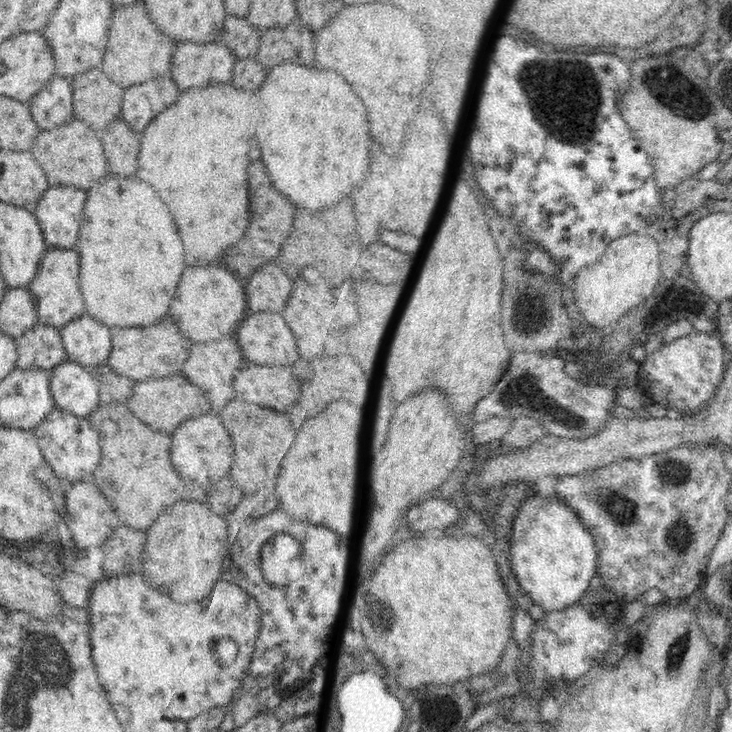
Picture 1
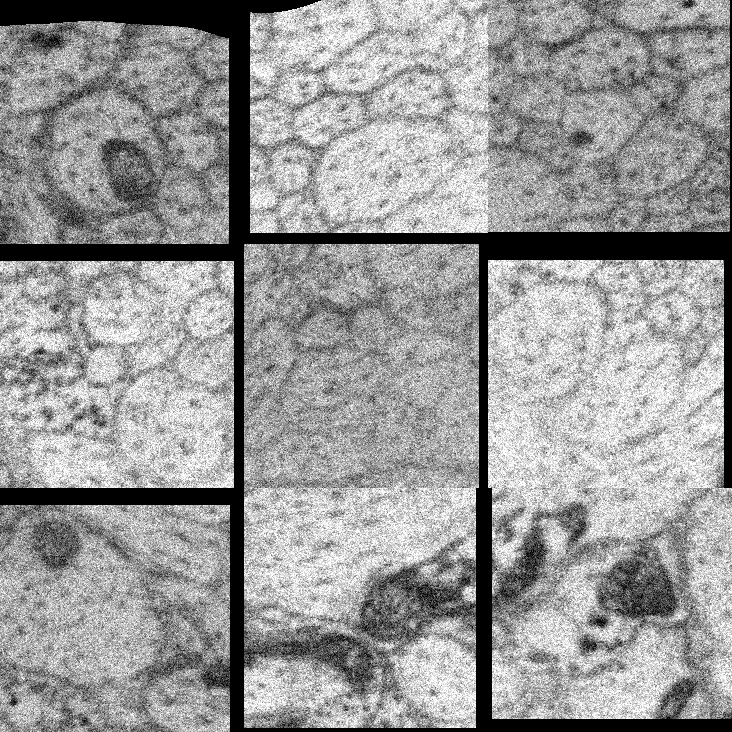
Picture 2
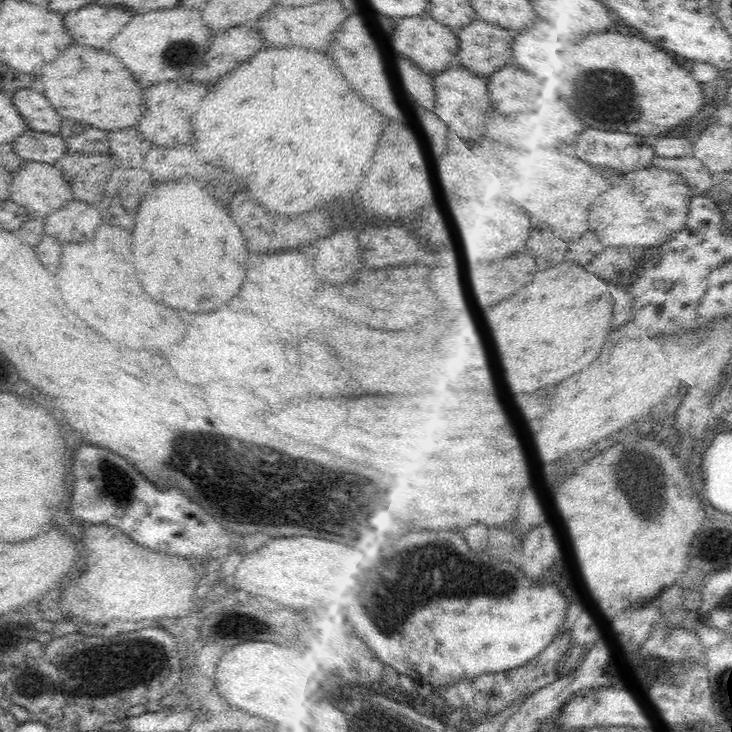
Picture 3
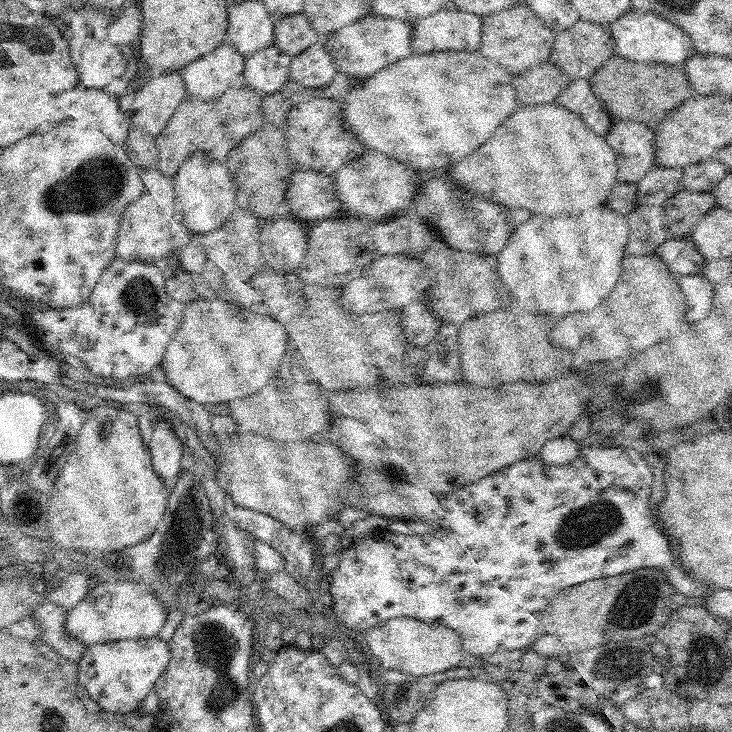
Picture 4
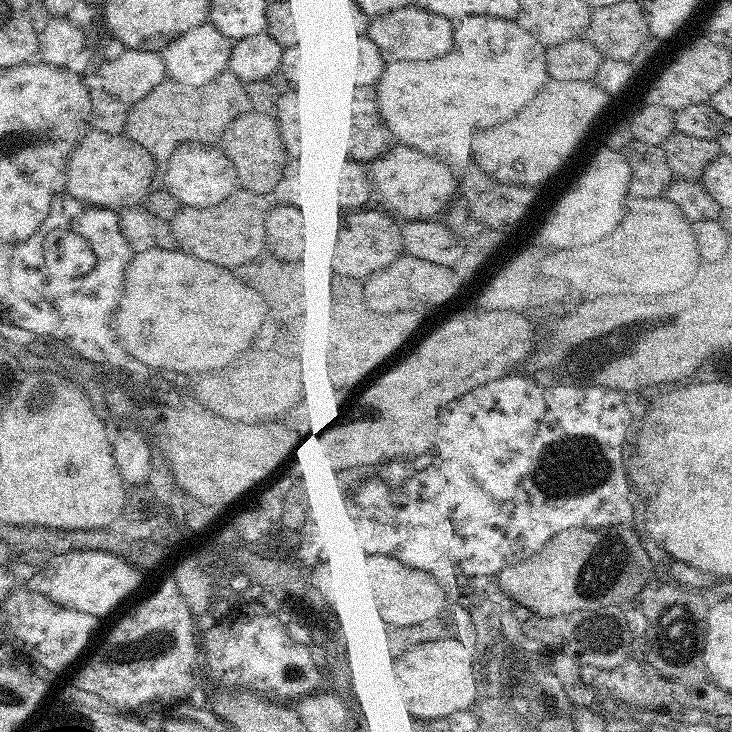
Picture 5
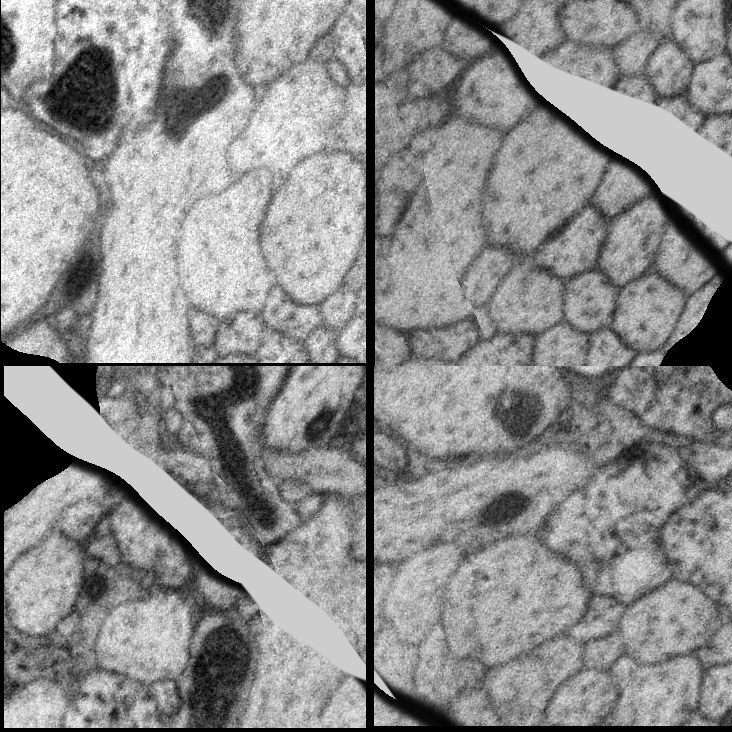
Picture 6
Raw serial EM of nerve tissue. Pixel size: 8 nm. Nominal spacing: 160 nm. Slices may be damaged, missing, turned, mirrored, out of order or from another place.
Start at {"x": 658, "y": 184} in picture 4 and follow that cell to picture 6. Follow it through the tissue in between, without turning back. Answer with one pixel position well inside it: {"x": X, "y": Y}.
{"x": 320, "y": 345}

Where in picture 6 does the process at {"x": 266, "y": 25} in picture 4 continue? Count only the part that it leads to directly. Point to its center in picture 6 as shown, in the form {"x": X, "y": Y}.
{"x": 716, "y": 86}

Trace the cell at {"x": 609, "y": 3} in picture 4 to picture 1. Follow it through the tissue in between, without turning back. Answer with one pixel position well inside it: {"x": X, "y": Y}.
{"x": 25, "y": 63}

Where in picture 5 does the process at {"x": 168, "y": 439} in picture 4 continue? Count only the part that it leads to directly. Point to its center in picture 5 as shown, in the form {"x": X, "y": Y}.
{"x": 132, "y": 450}

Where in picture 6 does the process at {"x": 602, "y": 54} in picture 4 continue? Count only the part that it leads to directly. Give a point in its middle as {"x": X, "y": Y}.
{"x": 487, "y": 361}

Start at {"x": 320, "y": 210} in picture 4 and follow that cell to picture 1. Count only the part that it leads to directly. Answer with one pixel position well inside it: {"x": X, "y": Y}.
{"x": 212, "y": 366}

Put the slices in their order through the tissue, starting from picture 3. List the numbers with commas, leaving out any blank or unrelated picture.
3, 2, 6, 1, 5, 4

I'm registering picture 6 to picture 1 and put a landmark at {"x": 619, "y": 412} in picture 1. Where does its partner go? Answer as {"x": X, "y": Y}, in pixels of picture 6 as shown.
{"x": 225, "y": 505}

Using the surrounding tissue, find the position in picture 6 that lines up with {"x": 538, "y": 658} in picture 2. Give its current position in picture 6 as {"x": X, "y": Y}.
{"x": 110, "y": 704}

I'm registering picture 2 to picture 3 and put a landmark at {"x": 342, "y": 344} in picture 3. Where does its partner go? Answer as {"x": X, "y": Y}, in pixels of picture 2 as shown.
{"x": 364, "y": 425}

